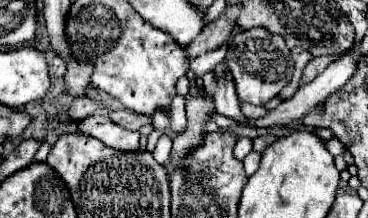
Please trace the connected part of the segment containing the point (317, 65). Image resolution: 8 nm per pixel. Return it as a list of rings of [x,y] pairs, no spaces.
[[[317,57],[317,59],[311,59],[309,63],[307,63],[307,67],[305,67],[305,73],[303,73],[303,79],[301,79],[301,83],[305,85],[305,83],[309,83],[311,79],[315,79],[325,67],[327,67],[327,63],[329,63],[329,59],[327,57]]]

